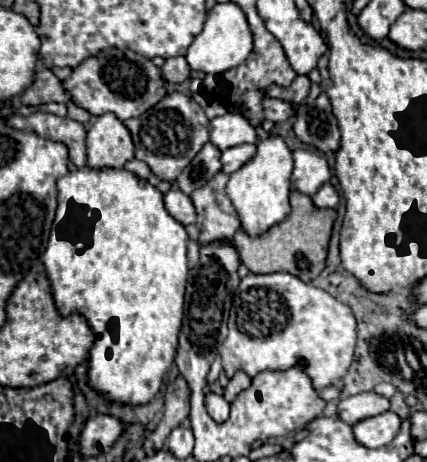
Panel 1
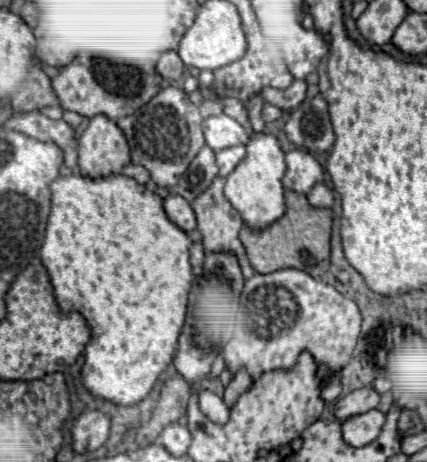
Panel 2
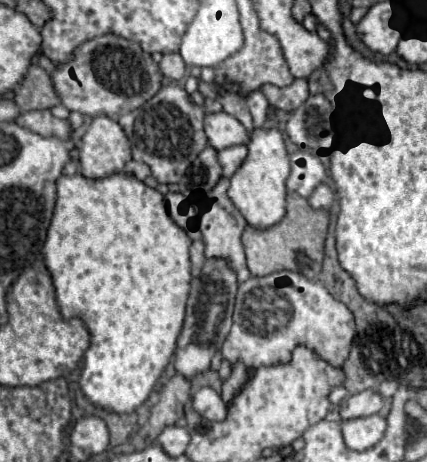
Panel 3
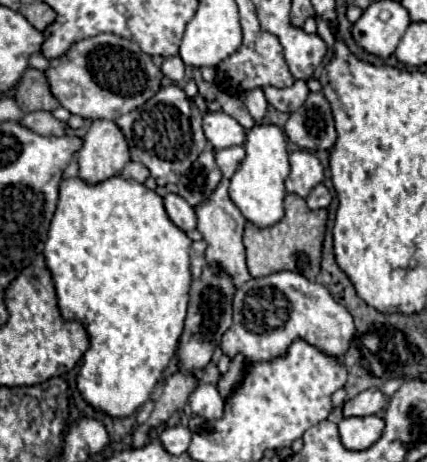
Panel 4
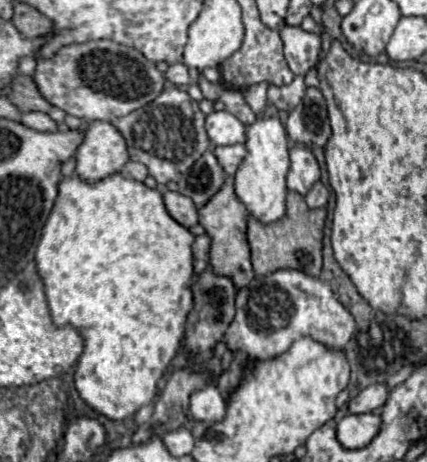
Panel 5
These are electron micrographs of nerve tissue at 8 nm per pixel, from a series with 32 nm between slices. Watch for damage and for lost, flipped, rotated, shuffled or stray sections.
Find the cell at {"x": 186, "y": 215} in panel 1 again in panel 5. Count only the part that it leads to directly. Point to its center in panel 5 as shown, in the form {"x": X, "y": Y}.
{"x": 180, "y": 207}

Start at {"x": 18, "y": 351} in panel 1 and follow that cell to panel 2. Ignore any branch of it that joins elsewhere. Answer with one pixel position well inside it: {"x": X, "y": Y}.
{"x": 34, "y": 340}

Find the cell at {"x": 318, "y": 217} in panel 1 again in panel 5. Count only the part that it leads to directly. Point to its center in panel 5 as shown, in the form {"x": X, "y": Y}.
{"x": 290, "y": 243}

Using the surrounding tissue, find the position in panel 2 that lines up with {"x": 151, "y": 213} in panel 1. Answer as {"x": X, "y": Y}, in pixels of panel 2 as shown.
{"x": 152, "y": 219}

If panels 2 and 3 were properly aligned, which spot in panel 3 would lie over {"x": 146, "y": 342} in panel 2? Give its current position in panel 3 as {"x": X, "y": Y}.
{"x": 145, "y": 345}

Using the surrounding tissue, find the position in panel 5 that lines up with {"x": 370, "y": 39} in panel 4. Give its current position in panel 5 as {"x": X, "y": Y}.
{"x": 363, "y": 33}

